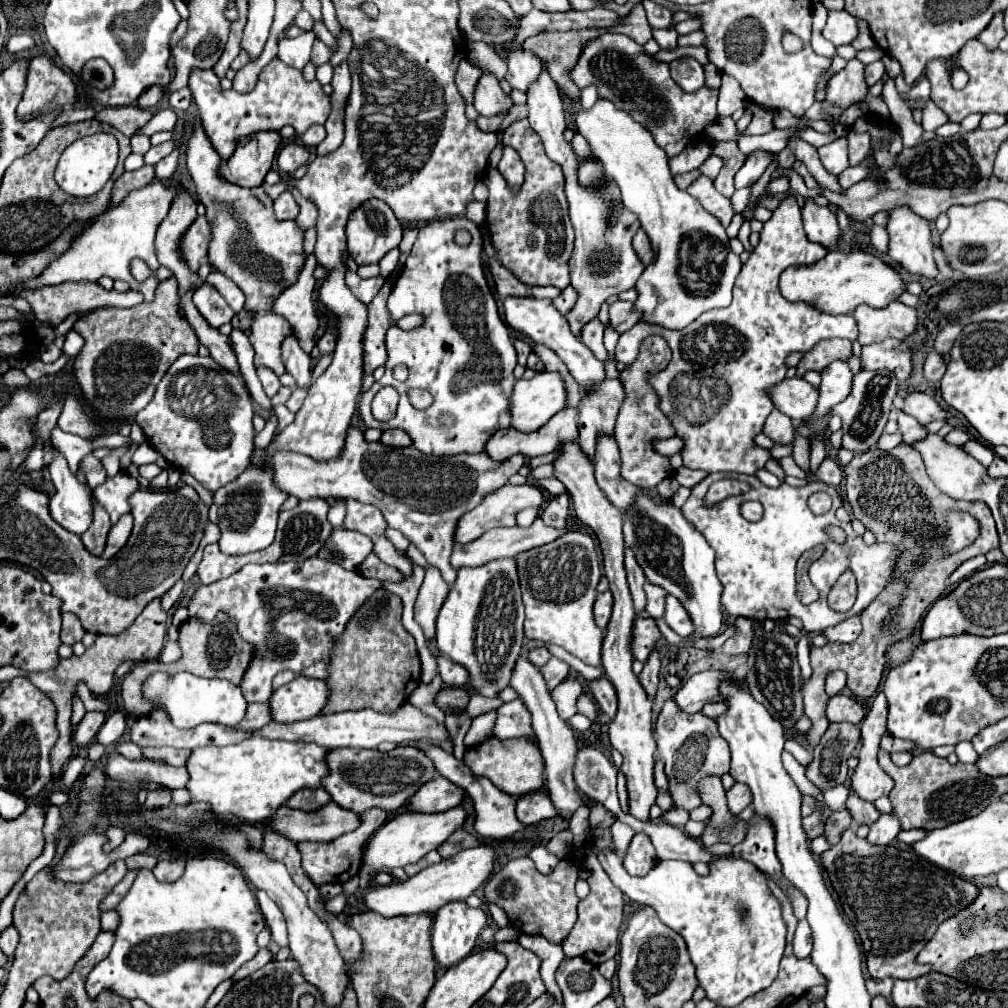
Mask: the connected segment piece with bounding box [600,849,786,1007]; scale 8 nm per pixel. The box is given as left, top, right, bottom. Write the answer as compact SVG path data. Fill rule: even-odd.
M604 849L600 853L600 863L622 893L626 893L640 905L650 905L658 913L662 923L684 937L692 963L696 965L698 983L704 987L710 1001L722 1007L736 1007L746 997L770 987L770 983L778 975L778 963L784 953L786 925L782 919L780 901L770 891L766 877L750 861L722 855L710 863L710 873L706 877L696 875L692 865L686 865L684 861L658 861L648 875L632 877L622 867L622 859L610 849Z

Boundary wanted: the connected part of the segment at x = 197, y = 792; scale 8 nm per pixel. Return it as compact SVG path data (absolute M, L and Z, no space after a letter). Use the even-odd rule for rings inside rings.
M254 733L252 737L226 745L226 747L198 747L190 753L186 769L190 773L190 779L186 783L186 789L190 793L190 803L208 803L210 809L218 815L232 813L248 823L258 823L270 815L274 815L274 809L278 805L284 805L290 795L294 795L298 789L304 787L320 787L322 777L326 777L326 757L328 749L322 749L314 743L290 743L290 741L272 741L264 739L262 735Z

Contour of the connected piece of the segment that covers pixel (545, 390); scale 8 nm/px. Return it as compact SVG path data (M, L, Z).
M544 371L532 379L518 379L510 397L510 427L520 433L538 431L564 405L566 391L560 373Z

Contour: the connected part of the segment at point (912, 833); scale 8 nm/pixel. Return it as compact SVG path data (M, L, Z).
M910 829L910 831L902 831L902 833L898 835L898 841L912 845L912 843L920 841L922 837L926 837L926 833L928 833L928 831L924 831L924 829Z

